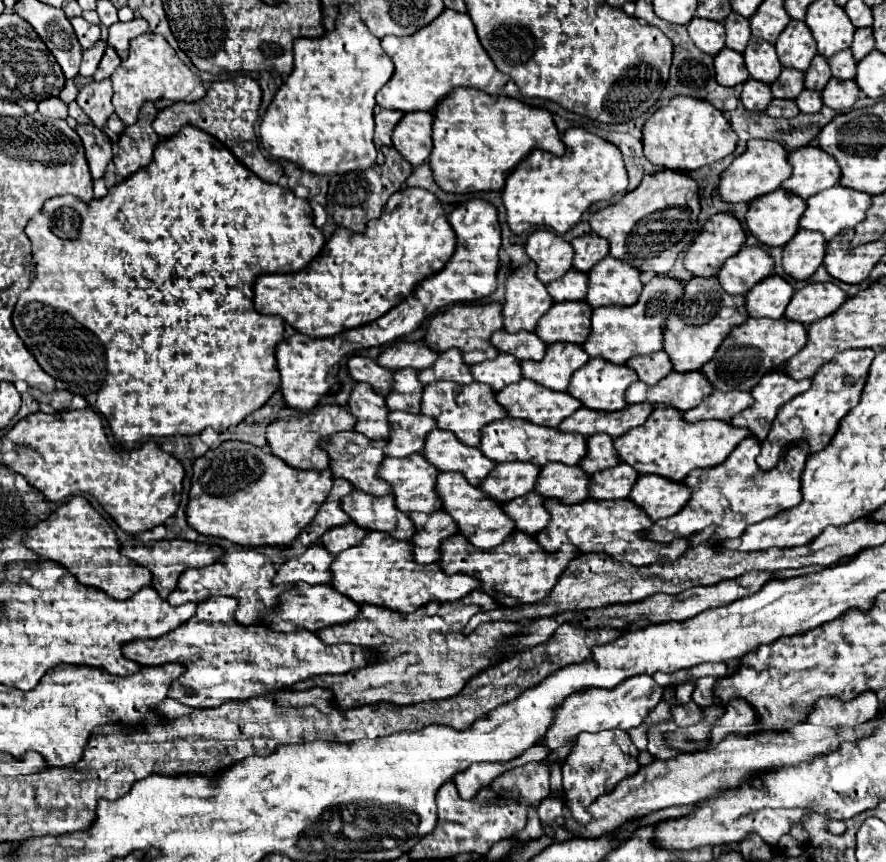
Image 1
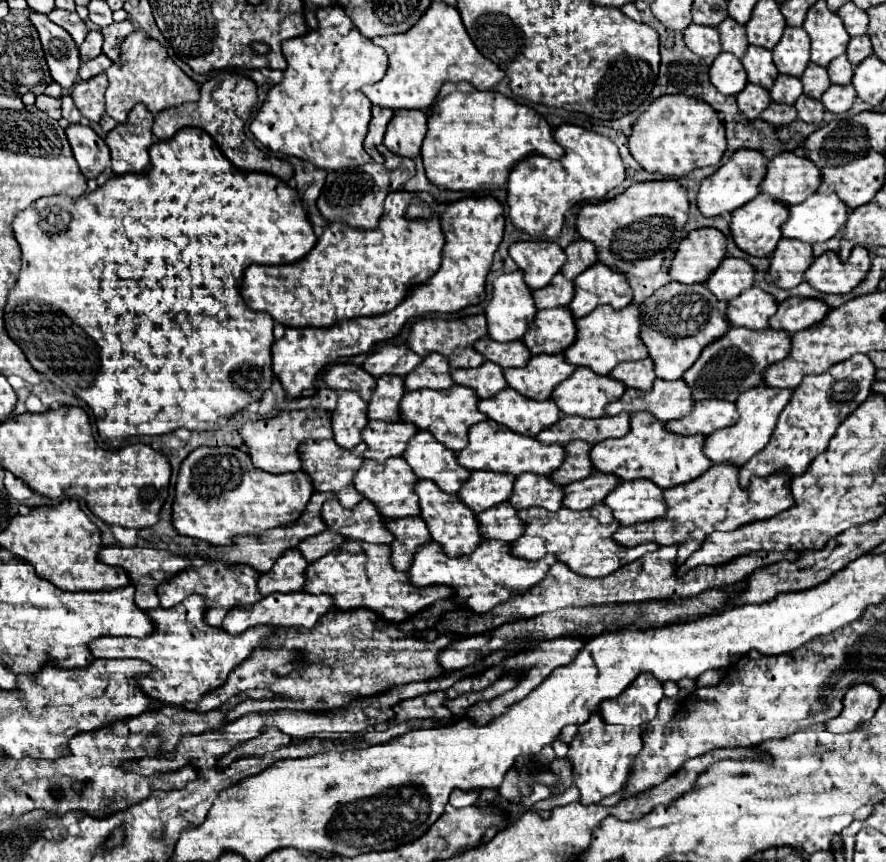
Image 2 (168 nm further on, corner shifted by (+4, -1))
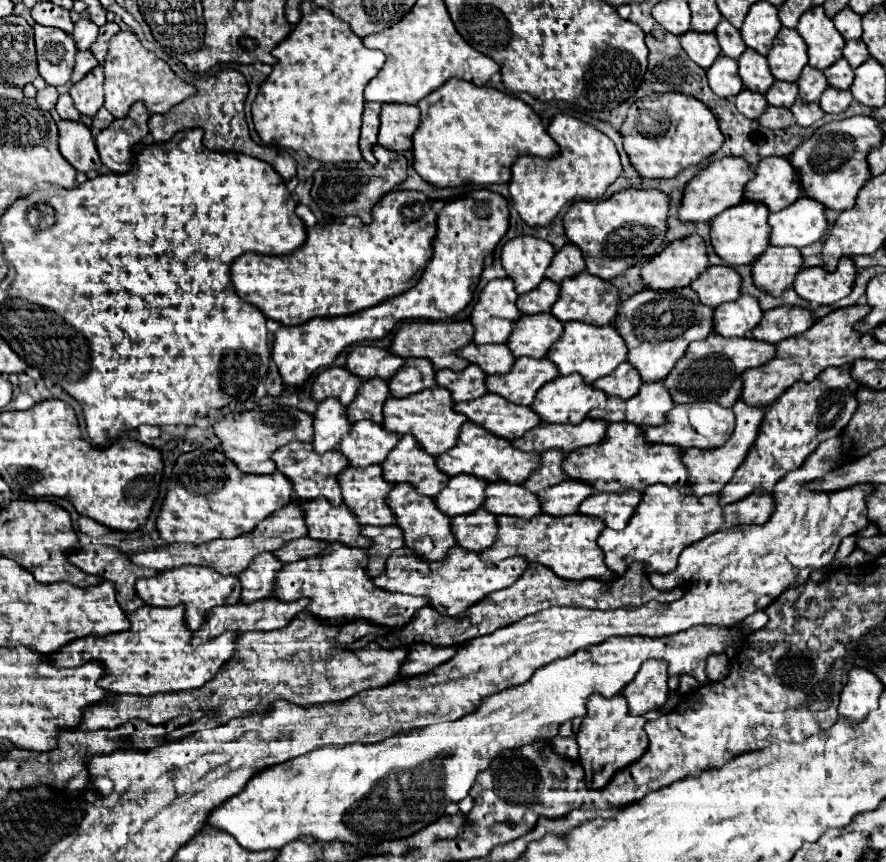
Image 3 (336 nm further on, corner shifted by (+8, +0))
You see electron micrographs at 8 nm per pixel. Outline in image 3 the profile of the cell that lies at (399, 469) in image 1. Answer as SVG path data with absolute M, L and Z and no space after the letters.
M378 464L374 466L366 466L366 468L346 468L336 476L340 490L342 490L342 498L344 504L354 512L354 516L358 516L358 524L362 526L390 526L394 524L394 514L390 512L390 508L386 506L386 494L390 492L390 482L382 480L382 468Z

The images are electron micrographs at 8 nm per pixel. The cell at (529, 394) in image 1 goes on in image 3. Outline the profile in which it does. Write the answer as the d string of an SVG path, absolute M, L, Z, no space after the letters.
M484 394L482 398L454 404L454 410L504 440L520 438L540 422L540 418L530 412L530 408L510 404L496 394Z

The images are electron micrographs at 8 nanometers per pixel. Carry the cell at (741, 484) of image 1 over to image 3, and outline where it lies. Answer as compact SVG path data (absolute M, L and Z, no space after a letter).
M654 484L642 492L642 502L638 504L634 516L622 532L602 530L598 536L598 546L604 550L606 566L614 572L614 578L624 574L624 568L632 562L644 562L644 568L658 574L668 574L676 568L678 556L686 546L702 540L718 530L728 530L740 524L764 524L774 512L774 498L768 492L754 492L744 500L720 506L718 496L696 498L688 486L666 488L664 484Z

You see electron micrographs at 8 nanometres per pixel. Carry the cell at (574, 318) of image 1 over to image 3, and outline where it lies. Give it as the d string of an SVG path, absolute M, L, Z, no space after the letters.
M550 312L520 316L512 328L508 348L516 358L544 358L550 346L562 336L562 330L562 322Z

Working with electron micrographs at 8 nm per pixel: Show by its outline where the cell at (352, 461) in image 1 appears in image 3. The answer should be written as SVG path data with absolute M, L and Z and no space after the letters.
M292 442L272 456L278 472L282 472L294 486L300 500L312 500L324 496L330 504L342 504L342 494L334 474L324 470L322 456L312 450L312 444Z

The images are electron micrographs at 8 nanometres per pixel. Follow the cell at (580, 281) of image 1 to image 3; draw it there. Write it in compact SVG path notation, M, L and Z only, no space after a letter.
M542 280L542 284L522 296L518 296L516 304L522 314L542 314L552 308L552 304L558 300L558 284L552 280Z

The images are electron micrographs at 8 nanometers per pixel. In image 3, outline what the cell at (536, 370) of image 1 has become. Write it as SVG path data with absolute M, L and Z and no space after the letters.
M516 358L508 374L486 376L486 388L490 394L498 394L508 402L530 406L536 392L556 376L556 366L546 358Z

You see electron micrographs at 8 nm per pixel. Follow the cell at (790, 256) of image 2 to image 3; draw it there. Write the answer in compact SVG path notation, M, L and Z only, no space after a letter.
M768 246L766 252L752 264L752 278L756 288L780 296L788 290L802 268L802 256L798 248Z

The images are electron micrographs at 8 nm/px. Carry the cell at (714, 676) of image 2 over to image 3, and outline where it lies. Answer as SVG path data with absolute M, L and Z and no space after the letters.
M722 654L722 656L710 656L710 660L706 660L706 674L712 682L716 680L722 680L726 674L728 674L728 656Z

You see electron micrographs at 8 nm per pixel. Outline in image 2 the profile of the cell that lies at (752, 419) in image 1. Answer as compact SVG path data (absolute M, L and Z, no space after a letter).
M758 385L758 389L750 389L750 391L742 393L736 401L736 407L740 413L738 423L734 423L734 427L730 427L730 429L720 429L718 433L712 433L710 437L706 437L706 445L704 445L706 457L710 457L710 461L714 461L714 463L734 463L734 465L742 467L762 447L766 447L766 443L772 435L772 429L776 427L778 415L782 413L782 409L790 401L790 397L792 397L790 389L772 389L766 385Z

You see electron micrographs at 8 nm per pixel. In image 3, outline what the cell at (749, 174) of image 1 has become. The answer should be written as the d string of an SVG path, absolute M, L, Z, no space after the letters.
M720 158L712 160L706 168L702 168L684 188L684 196L678 208L678 220L682 222L710 222L714 216L724 212L730 206L738 206L744 196L746 184L754 178L754 170L742 158Z

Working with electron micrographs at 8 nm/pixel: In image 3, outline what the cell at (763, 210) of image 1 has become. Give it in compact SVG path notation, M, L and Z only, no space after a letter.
M744 200L742 204L728 208L726 212L722 212L722 216L716 216L710 222L710 240L712 240L714 252L724 260L724 264L728 266L752 264L768 248L770 244L768 242L768 236L770 236L768 214L770 210L764 204Z

